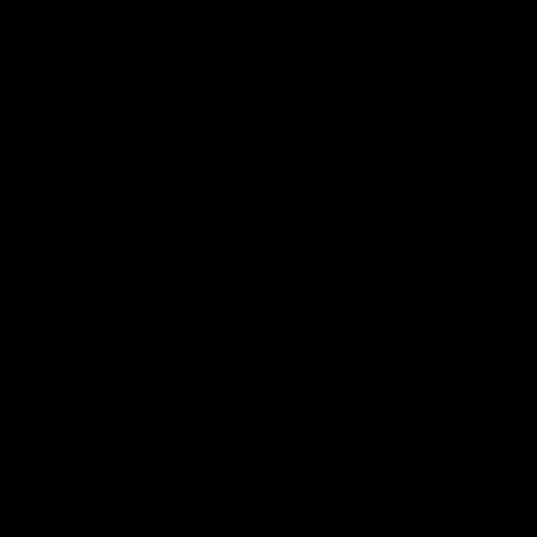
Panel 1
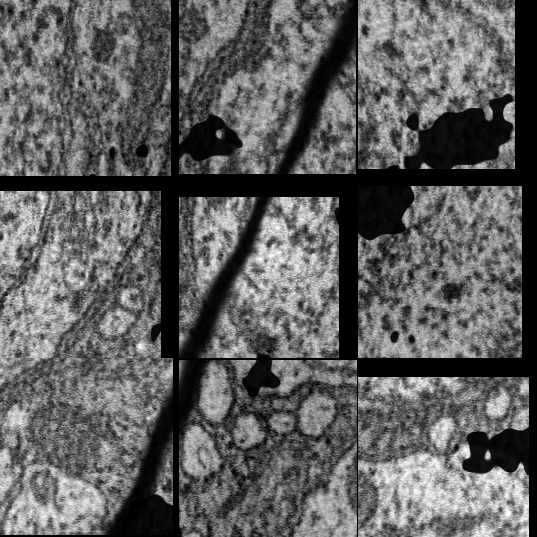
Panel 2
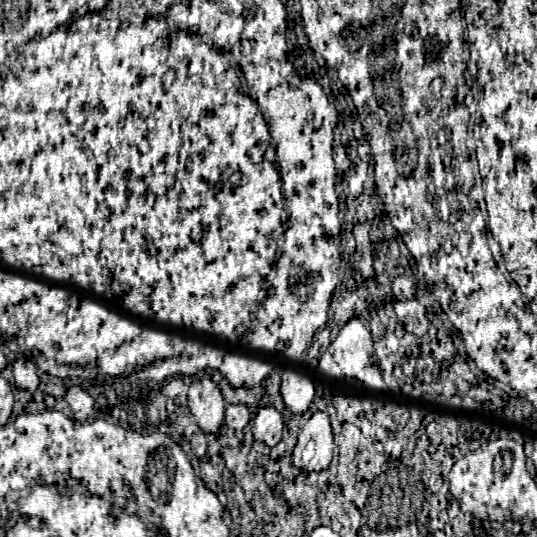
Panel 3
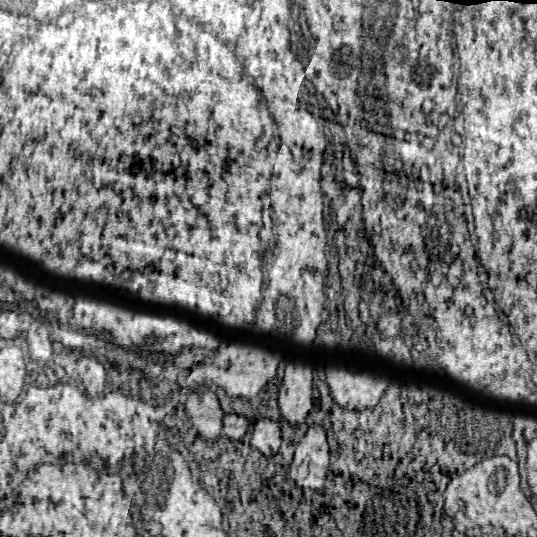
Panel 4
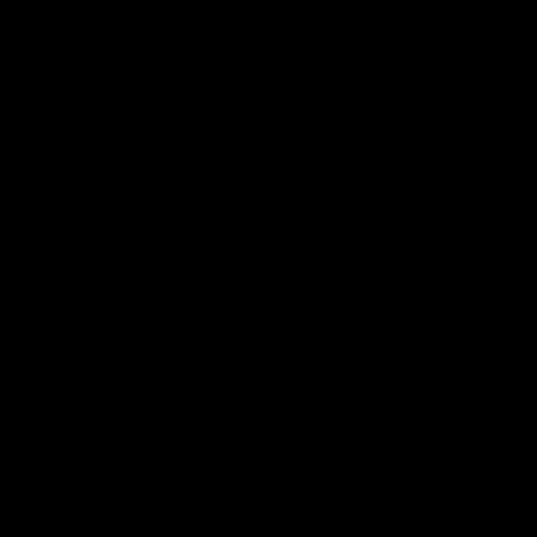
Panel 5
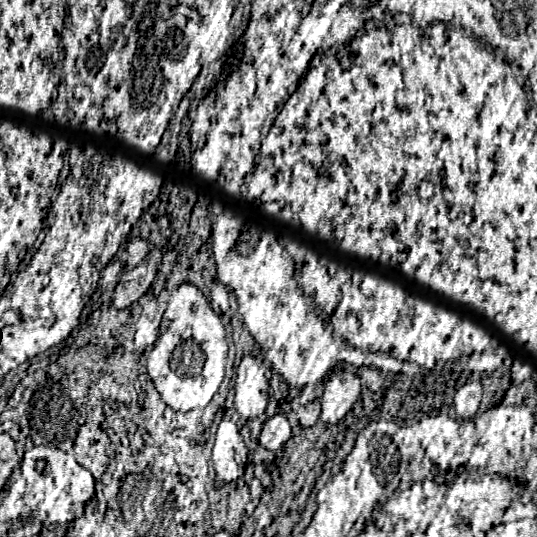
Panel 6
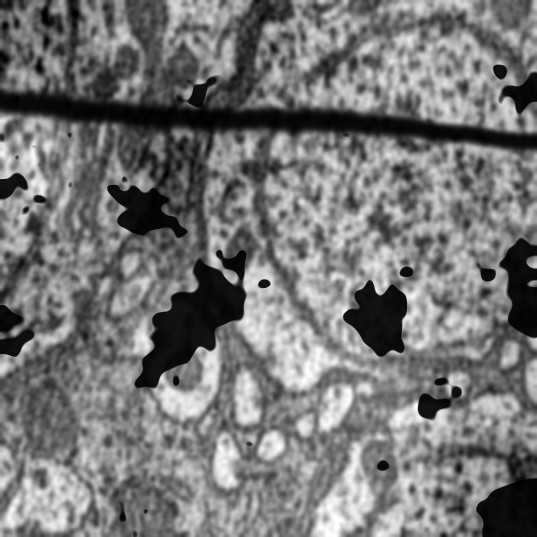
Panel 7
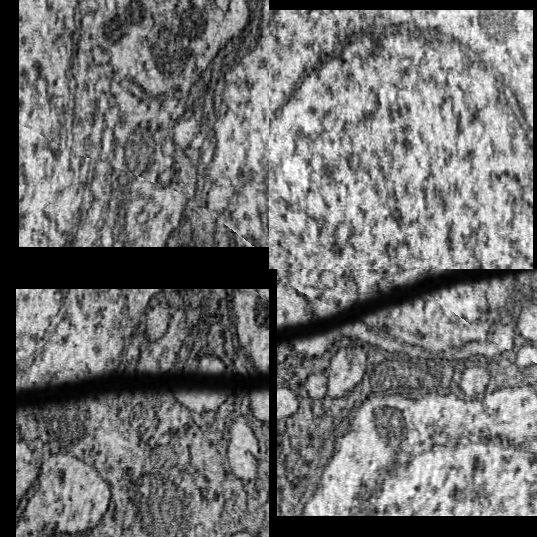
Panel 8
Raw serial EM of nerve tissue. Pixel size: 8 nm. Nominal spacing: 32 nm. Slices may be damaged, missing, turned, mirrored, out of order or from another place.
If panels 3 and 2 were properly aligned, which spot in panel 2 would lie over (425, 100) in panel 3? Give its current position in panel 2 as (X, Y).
(112, 94)

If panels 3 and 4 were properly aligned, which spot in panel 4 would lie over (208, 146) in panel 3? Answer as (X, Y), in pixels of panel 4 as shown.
(213, 128)

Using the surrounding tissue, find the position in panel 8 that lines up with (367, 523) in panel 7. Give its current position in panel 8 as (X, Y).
(381, 486)

